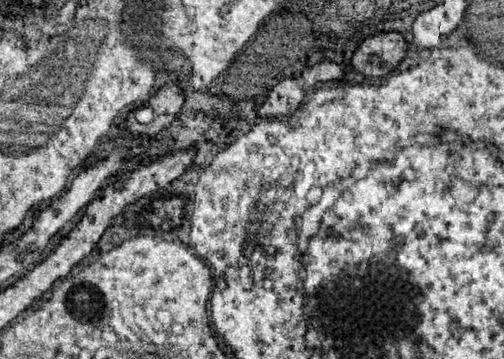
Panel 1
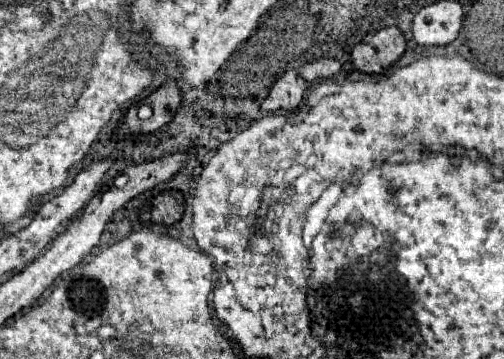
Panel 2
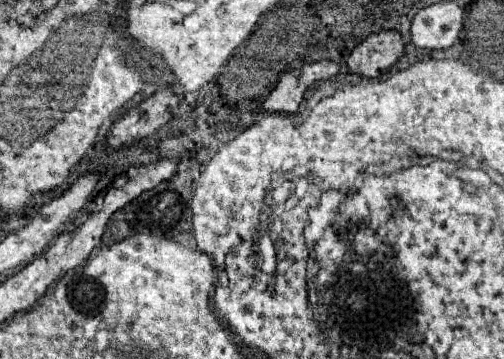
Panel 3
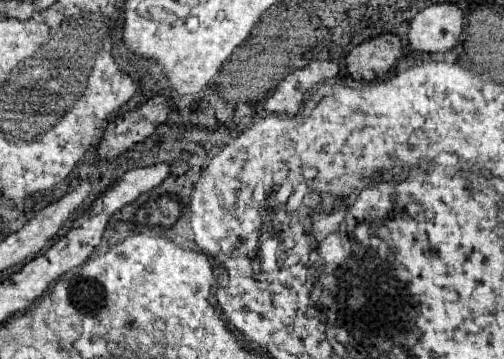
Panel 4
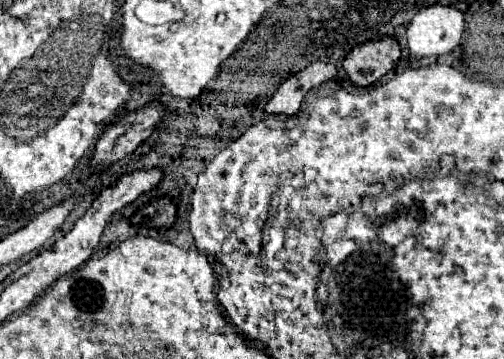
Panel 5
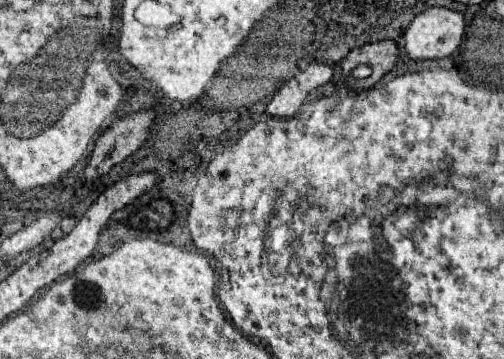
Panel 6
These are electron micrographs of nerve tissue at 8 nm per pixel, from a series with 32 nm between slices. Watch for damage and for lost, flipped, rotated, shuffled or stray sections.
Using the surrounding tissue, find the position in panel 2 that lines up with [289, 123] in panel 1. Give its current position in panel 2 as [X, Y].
[290, 117]

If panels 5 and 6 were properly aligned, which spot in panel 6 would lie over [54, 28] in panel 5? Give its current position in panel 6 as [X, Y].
[54, 28]

